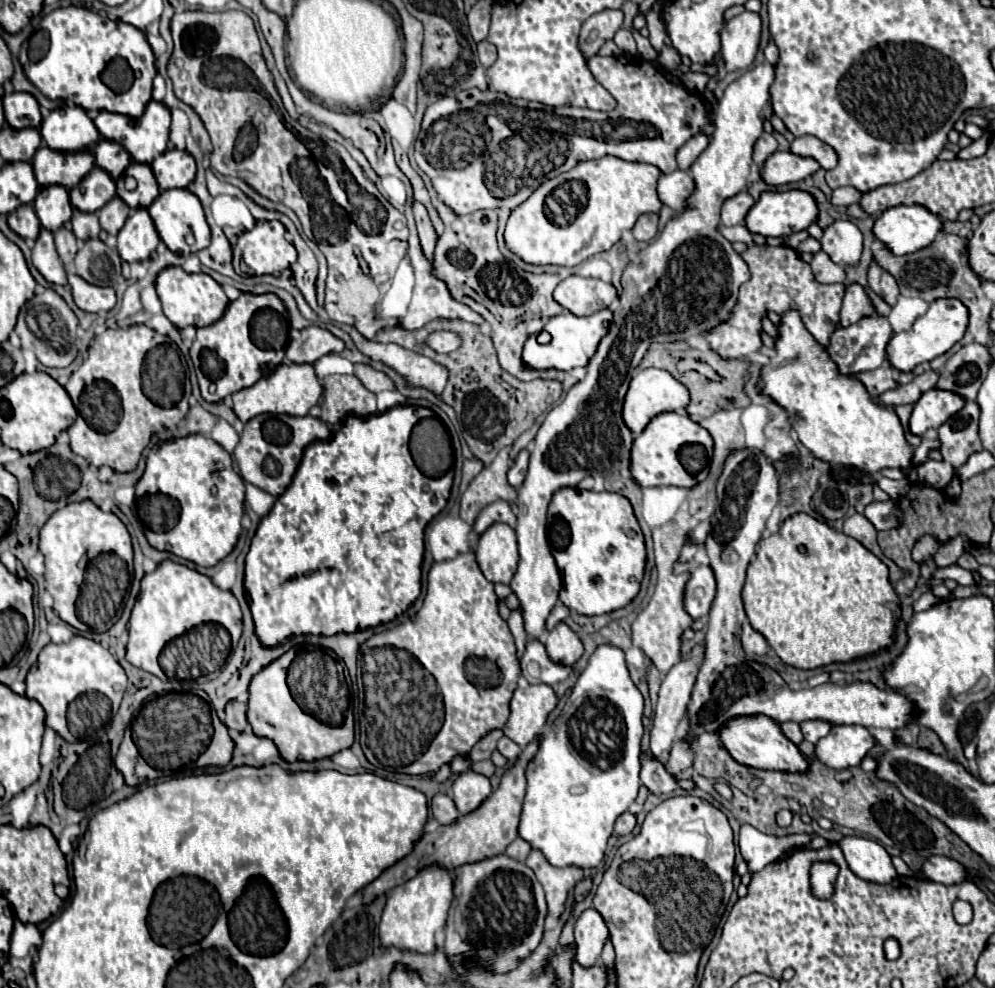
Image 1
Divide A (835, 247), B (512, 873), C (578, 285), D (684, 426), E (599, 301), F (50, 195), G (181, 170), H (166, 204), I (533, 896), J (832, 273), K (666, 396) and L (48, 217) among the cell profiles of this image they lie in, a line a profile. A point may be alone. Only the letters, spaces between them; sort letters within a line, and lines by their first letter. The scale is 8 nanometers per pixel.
A
B I
C E
D
F L
G
H
J
K

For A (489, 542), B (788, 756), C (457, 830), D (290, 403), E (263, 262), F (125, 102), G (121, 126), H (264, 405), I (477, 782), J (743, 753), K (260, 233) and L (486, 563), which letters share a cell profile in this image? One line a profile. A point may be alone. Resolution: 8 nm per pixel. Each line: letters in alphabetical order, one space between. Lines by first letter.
A L
B J
C
D H
E K
F
G
I

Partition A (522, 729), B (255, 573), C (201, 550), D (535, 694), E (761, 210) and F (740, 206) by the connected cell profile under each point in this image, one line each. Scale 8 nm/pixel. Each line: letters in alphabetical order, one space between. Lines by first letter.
A D
B
C
E
F

